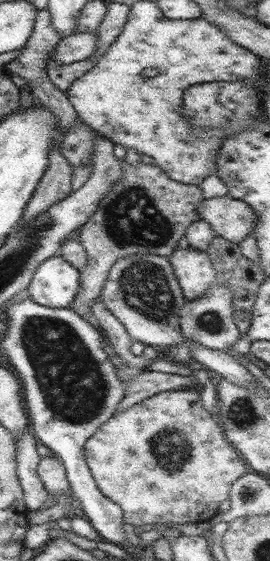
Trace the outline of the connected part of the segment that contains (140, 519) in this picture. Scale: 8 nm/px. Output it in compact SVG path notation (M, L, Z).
M194 388L159 392L134 404L134 406L130 406L128 410L124 410L124 412L112 416L110 420L100 425L96 431L94 431L94 434L88 438L84 445L84 450L88 468L94 477L96 485L98 485L98 489L123 511L123 522L134 525L137 529L139 529L141 525L146 524L157 524L158 527L164 527L167 524L183 525L185 523L198 521L208 522L220 512L220 504L229 499L231 486L235 480L238 480L238 478L250 472L247 462L242 458L238 450L226 440L223 427L218 422L217 417L204 407L201 401L201 394L195 391Z

